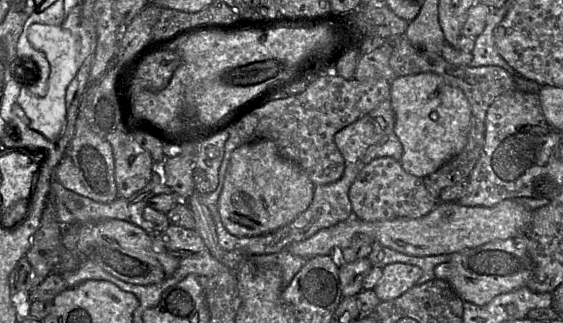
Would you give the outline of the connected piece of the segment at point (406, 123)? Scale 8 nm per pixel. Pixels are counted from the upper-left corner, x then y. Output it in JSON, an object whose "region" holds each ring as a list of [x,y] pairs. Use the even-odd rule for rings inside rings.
{"region":[[[436,73],[397,77],[391,82],[394,131],[403,148],[400,163],[414,176],[424,178],[460,154],[468,141],[471,106],[457,86]]]}

